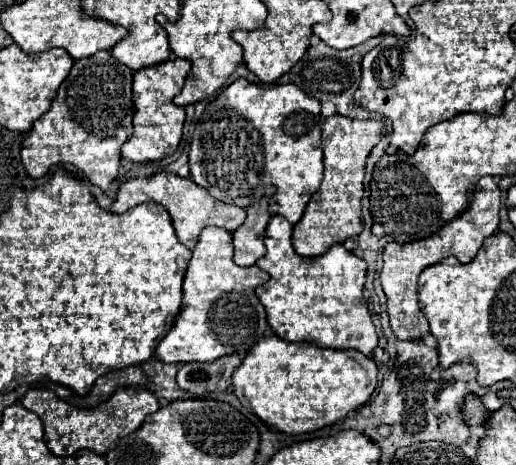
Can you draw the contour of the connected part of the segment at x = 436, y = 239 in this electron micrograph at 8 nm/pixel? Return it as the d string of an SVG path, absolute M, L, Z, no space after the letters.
M482 176L476 184L470 206L458 218L448 222L440 232L436 232L424 240L416 240L416 242L408 242L408 244L390 242L384 248L384 266L380 272L380 282L382 282L384 294L388 298L388 314L390 314L390 324L392 324L396 338L420 342L424 334L430 334L426 316L418 308L420 306L418 304L420 272L426 266L432 266L448 256L456 256L464 264L472 262L472 258L480 250L480 244L484 242L484 238L492 236L498 230L498 224L500 224L500 190L492 176Z

